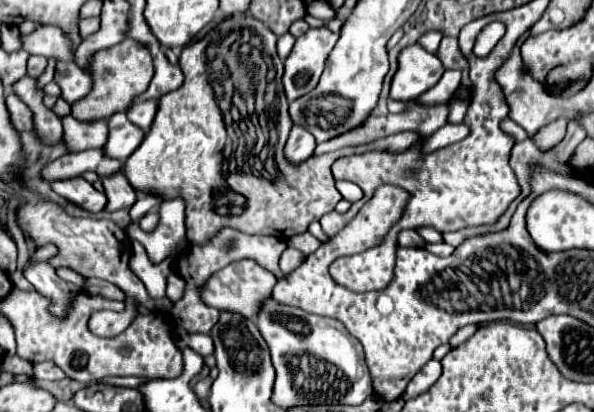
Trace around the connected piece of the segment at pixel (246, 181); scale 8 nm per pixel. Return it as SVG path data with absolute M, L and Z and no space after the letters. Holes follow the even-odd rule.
M248 18L248 28L254 28L254 32L258 32L258 38L262 40L262 46L266 48L267 55L271 57L276 73L274 78L276 94L280 101L278 108L274 110L274 116L272 116L272 122L270 122L268 130L264 130L264 118L268 118L268 112L264 110L262 114L258 114L256 136L254 136L254 144L250 144L250 152L230 152L230 164L236 166L236 168L230 168L230 166L224 164L226 124L224 124L224 114L220 112L220 106L216 102L214 88L210 84L210 76L208 76L208 68L206 68L206 48L208 48L206 36L202 40L182 48L178 64L180 64L180 70L184 74L184 84L178 90L168 92L158 100L158 112L156 112L156 118L154 118L148 134L144 136L138 150L124 164L124 174L136 190L156 192L164 198L182 196L186 200L186 232L188 232L190 242L194 242L194 244L210 242L222 228L228 228L228 226L236 228L236 230L242 230L246 234L270 234L270 236L276 234L280 240L288 240L294 234L304 232L310 222L320 220L326 212L332 212L334 206L340 202L340 192L334 186L334 176L332 176L332 170L330 170L330 166L340 156L362 154L362 152L368 152L368 150L400 152L400 150L406 150L408 146L412 146L412 142L416 142L416 138L418 138L418 134L412 134L412 132L398 132L398 134L390 134L386 138L374 140L370 144L350 146L350 148L342 148L342 150L336 150L336 152L312 156L308 162L302 162L300 166L288 166L288 162L284 162L284 152L282 150L284 150L288 132L292 128L292 122L290 122L289 105L281 81L284 73L284 62L277 54L276 36L268 27L256 18ZM238 200L242 204L240 204L240 210L234 212L234 204ZM250 202L264 202L264 204L246 206Z

